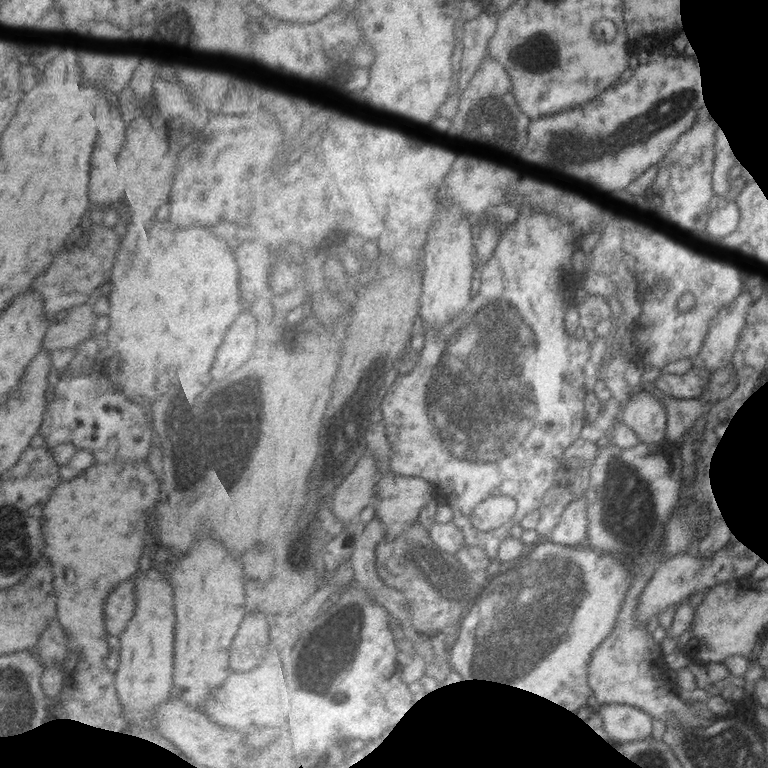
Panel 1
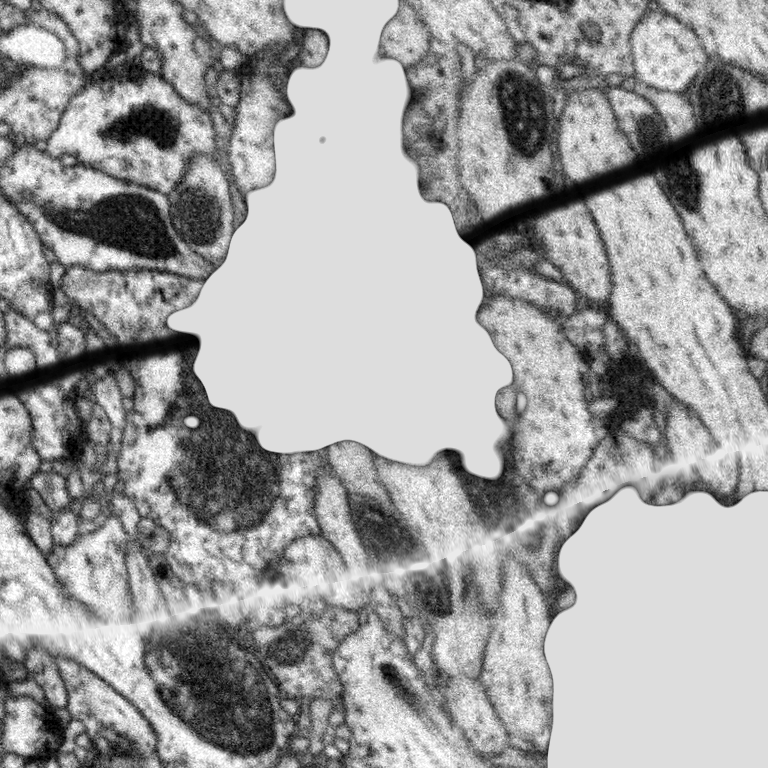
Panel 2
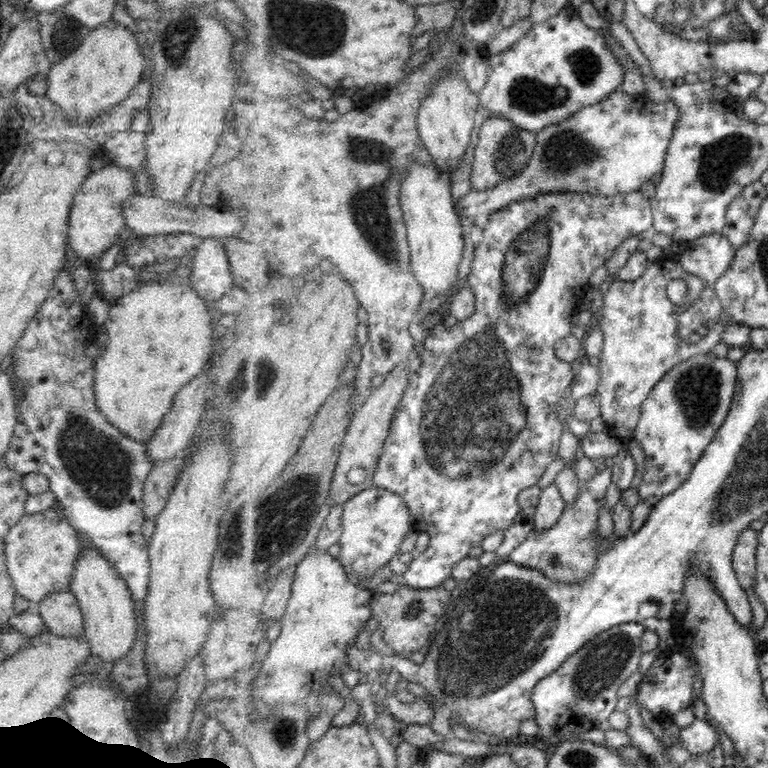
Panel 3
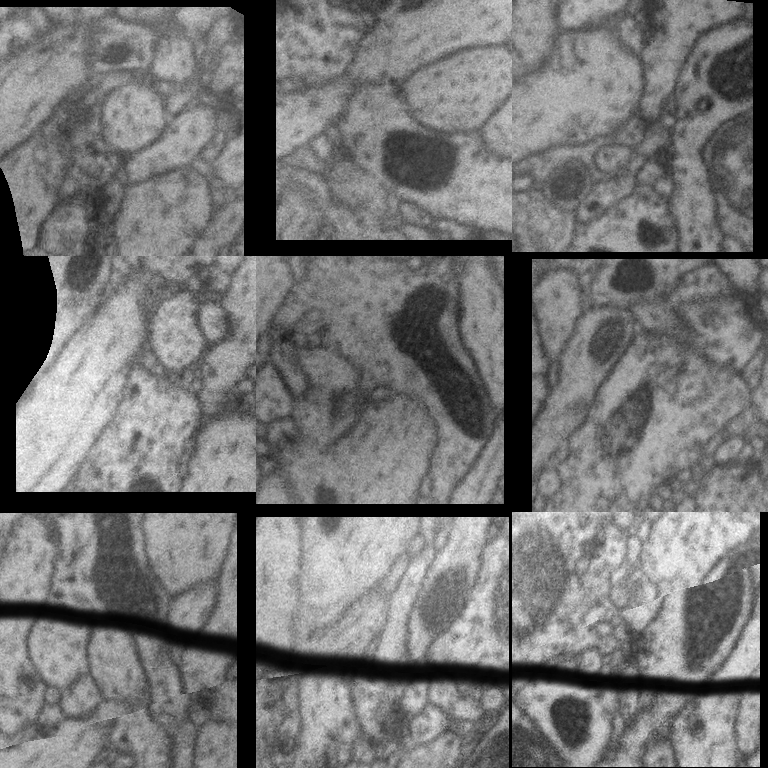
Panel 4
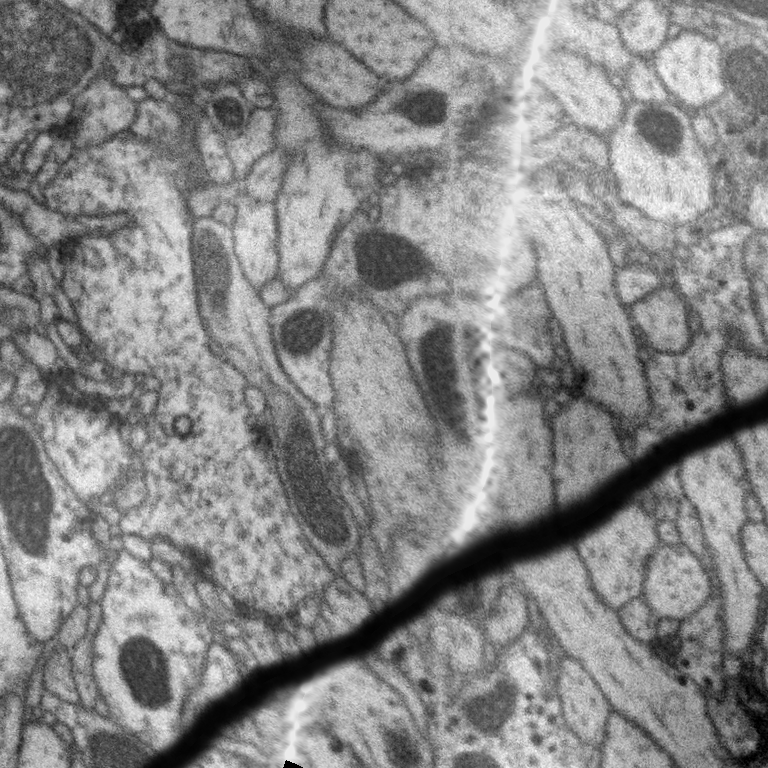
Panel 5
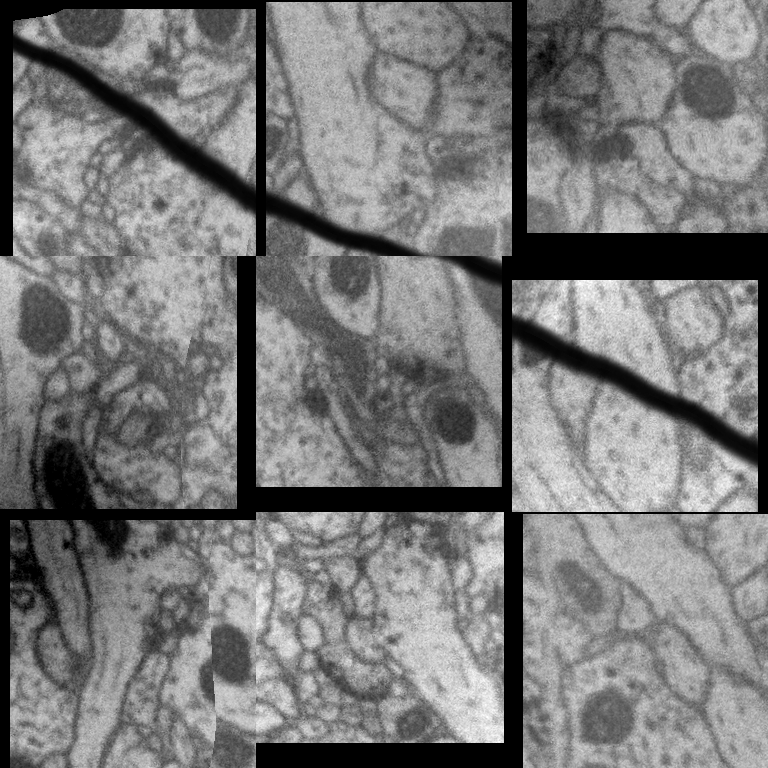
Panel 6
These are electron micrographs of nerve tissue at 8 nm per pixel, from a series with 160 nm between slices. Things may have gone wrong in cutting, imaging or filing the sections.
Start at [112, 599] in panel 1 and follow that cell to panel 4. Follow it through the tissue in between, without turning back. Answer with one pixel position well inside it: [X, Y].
[78, 699]

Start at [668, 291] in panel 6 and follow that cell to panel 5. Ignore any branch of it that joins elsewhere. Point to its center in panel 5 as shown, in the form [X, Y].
[634, 281]

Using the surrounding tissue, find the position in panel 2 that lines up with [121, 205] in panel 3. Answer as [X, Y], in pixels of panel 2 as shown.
[570, 250]

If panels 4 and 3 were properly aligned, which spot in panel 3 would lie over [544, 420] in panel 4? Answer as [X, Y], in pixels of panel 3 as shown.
[447, 254]

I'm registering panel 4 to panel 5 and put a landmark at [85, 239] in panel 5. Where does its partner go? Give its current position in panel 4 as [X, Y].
[725, 355]

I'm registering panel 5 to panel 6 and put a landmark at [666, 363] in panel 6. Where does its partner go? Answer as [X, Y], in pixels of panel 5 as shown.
[652, 369]

